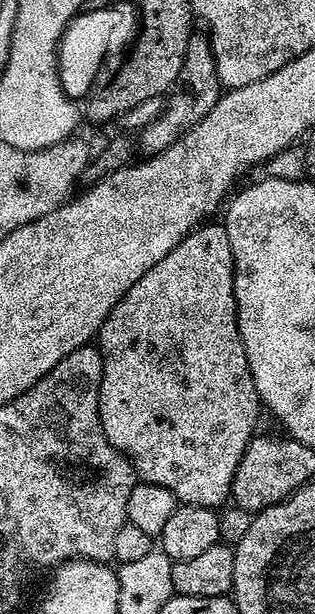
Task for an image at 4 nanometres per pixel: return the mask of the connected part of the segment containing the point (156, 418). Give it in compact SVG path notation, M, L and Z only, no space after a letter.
M203 224L192 230L187 237L180 240L177 244L177 248L173 248L173 252L169 252L169 256L165 256L165 260L153 264L153 268L149 268L149 272L145 272L145 276L141 276L141 280L137 280L137 284L133 284L133 288L129 288L129 292L125 292L125 296L121 296L121 300L113 309L111 309L109 316L103 322L103 327L99 329L97 335L97 349L103 358L101 388L99 389L99 419L101 420L103 435L107 437L109 444L113 444L113 448L117 448L125 457L127 457L127 459L129 459L129 461L131 461L132 466L135 467L136 475L138 475L142 481L161 484L165 488L169 488L169 492L173 492L173 496L178 498L180 503L188 506L209 506L212 508L219 508L231 498L231 485L233 484L233 476L237 472L237 464L241 464L241 456L245 456L245 448L250 444L252 438L256 437L257 430L255 430L255 425L259 422L261 403L259 401L257 388L253 384L253 376L249 372L249 360L245 356L243 341L239 335L239 317L235 314L235 265L233 264L233 252L229 248L229 236L225 232L225 228L222 224L215 224L215 226L207 225L211 224Z

